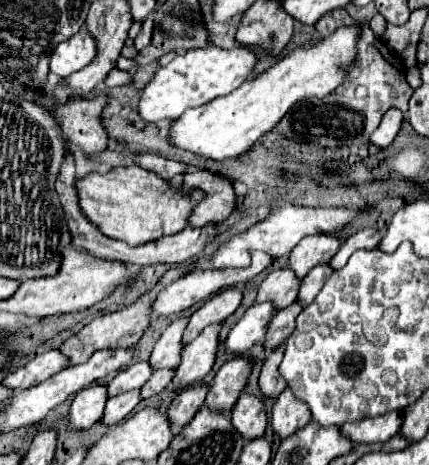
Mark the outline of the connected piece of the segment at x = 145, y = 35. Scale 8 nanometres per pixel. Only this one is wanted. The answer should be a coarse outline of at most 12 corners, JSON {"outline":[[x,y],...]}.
{"outline":[[152,16],[142,22],[134,46],[138,50],[150,46],[152,42]]}

